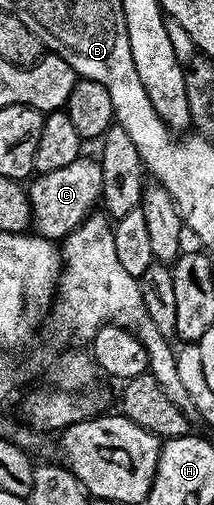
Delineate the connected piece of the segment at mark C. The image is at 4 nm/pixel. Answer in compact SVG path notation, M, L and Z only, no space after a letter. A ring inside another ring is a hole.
M88 154L75 158L59 170L43 172L32 177L28 185L29 201L33 211L32 231L54 242L64 241L102 203L103 170L100 159L93 160ZM33 184L33 185L32 185Z

